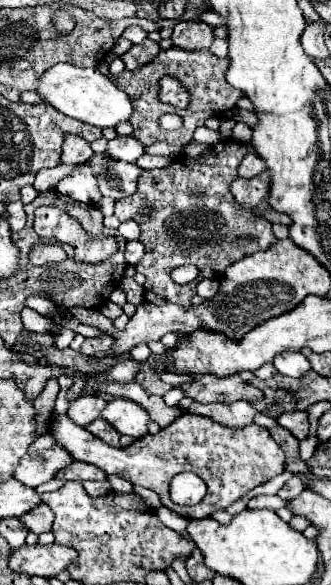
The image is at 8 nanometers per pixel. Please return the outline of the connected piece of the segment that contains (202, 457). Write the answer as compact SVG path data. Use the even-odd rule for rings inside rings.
M182 413L174 423L170 423L156 435L146 435L128 447L116 449L92 435L86 427L76 425L66 415L54 419L52 435L70 451L70 455L74 455L74 459L92 463L108 475L118 475L134 485L156 491L164 507L176 511L186 519L206 519L214 511L224 511L246 493L250 493L254 487L270 481L284 471L284 453L272 439L268 429L252 423L242 431L232 431L222 427L214 419L192 413ZM182 471L196 473L208 487L204 499L192 507L176 505L170 499L170 481Z

